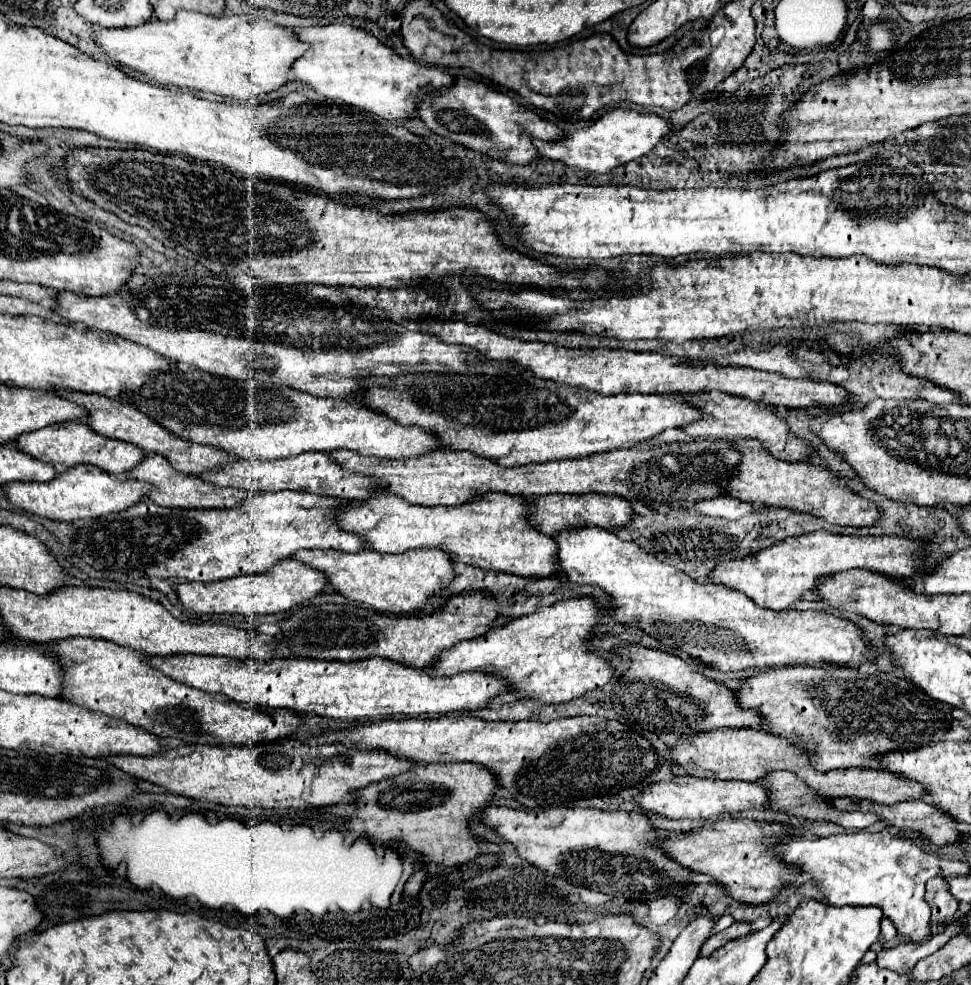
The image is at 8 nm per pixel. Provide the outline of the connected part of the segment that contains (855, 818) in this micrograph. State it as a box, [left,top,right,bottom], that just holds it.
[758,771,876,829]

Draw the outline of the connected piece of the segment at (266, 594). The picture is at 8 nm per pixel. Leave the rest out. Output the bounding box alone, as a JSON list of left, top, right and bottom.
[174,559,326,615]

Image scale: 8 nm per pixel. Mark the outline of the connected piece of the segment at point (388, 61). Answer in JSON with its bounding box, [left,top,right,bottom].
[290,25,454,119]

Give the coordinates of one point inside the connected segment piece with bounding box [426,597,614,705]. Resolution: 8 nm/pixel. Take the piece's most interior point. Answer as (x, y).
(545, 656)

